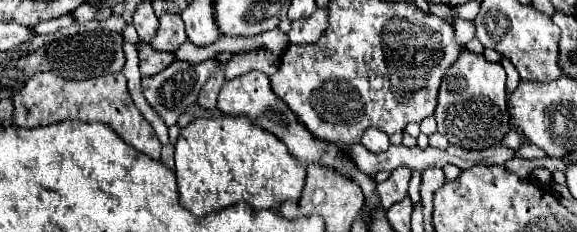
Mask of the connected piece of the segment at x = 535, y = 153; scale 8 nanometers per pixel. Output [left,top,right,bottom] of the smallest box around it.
[517,142,545,160]

